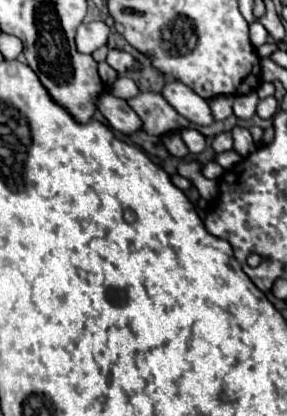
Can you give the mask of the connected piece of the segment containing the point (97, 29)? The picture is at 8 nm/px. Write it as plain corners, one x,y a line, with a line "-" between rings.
101,21
83,23
75,35
77,51
79,53
93,53
95,49
99,49
101,45
107,43
107,37
109,37
109,27
105,23
101,23

